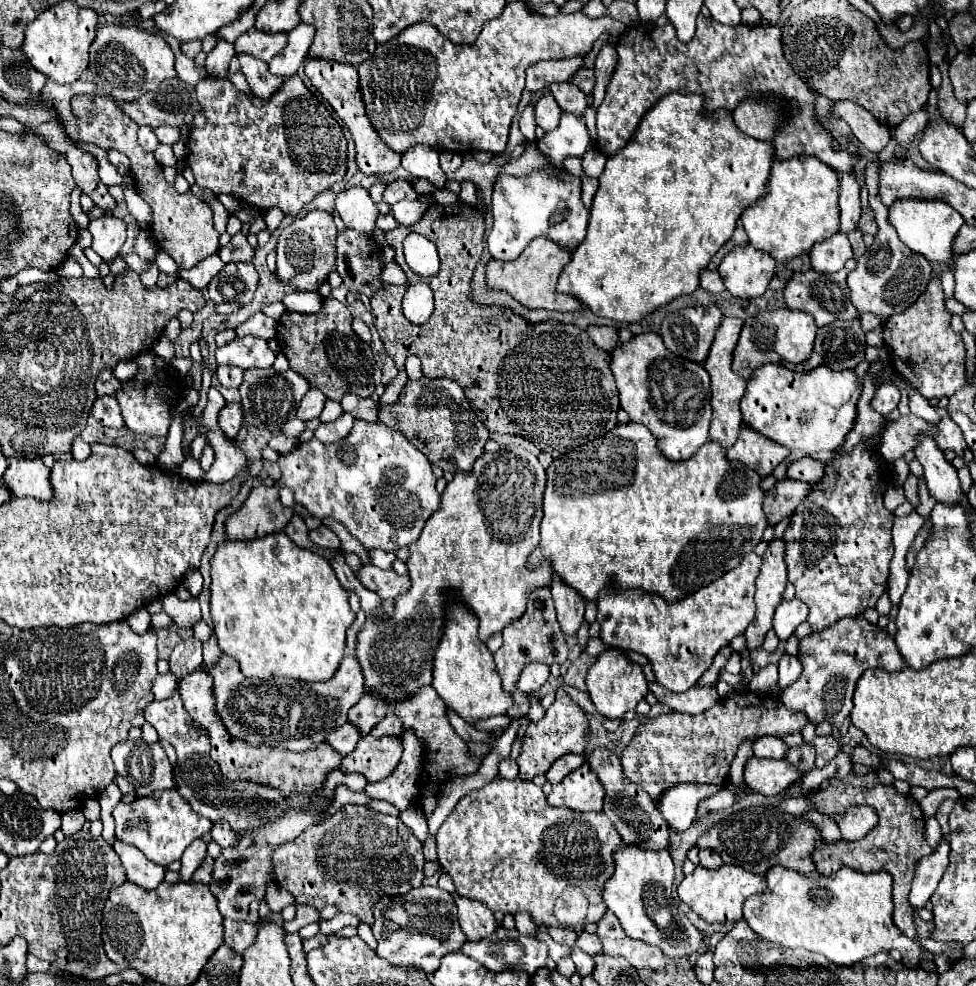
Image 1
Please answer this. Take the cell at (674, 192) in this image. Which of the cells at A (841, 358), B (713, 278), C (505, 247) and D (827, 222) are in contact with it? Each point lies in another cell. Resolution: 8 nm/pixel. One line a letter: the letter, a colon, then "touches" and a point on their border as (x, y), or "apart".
A: apart
B: touches (699, 274)
C: touches (586, 231)
D: touches (763, 194)

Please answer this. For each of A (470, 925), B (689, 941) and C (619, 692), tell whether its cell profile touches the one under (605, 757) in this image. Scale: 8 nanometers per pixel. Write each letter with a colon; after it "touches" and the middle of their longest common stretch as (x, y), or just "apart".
A: apart
B: touches (642, 847)
C: apart

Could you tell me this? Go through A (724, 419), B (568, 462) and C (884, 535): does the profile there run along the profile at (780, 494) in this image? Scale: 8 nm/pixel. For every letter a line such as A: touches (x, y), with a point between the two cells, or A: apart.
A: apart
B: touches (764, 509)
C: touches (803, 500)

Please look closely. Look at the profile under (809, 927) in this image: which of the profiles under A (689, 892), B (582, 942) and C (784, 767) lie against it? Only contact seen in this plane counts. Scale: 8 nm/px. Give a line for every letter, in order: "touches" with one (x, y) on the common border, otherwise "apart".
A: touches (754, 894)
B: apart
C: apart

